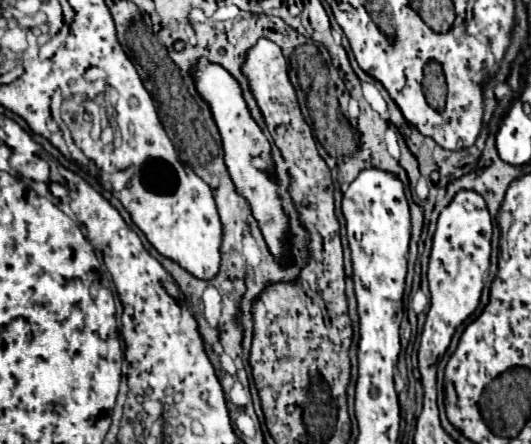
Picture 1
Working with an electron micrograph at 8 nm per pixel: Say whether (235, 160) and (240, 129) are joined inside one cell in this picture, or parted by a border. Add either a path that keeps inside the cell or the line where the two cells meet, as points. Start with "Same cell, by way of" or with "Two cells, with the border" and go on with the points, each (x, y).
Same cell, by way of (238, 145)

